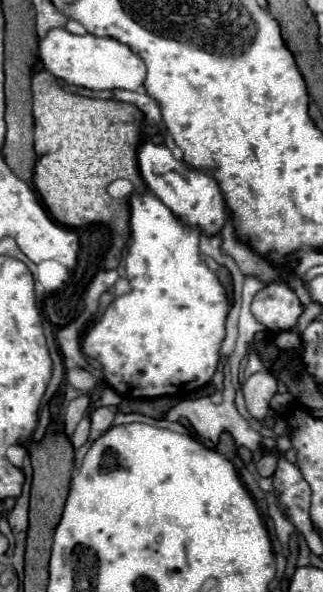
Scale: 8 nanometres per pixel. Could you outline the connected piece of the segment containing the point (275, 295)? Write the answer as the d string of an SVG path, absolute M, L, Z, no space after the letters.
M269 283L255 295L251 311L271 333L279 333L289 331L297 323L303 307L285 283Z

